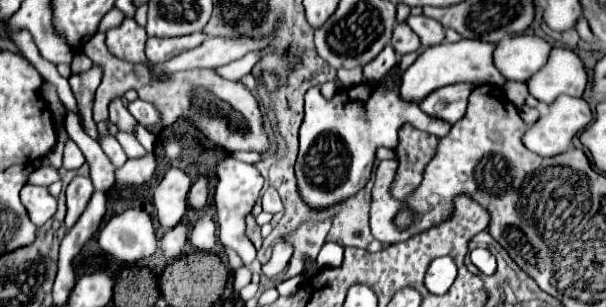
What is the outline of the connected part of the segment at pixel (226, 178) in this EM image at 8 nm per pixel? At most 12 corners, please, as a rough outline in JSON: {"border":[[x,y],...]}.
{"border":[[231,156],[217,164],[219,238],[249,266],[245,218],[263,176]]}

